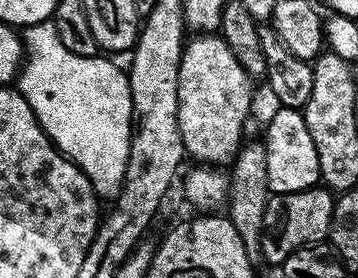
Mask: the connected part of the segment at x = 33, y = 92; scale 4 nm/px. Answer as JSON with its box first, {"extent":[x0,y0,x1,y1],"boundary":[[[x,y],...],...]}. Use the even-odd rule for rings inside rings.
{"extent":[17,21,131,199],"boundary":[[[54,21],[22,27],[25,61],[17,75],[19,94],[33,108],[41,128],[91,181],[100,199],[114,199],[123,187],[131,147],[131,79],[107,56],[76,56],[57,37]]]}

